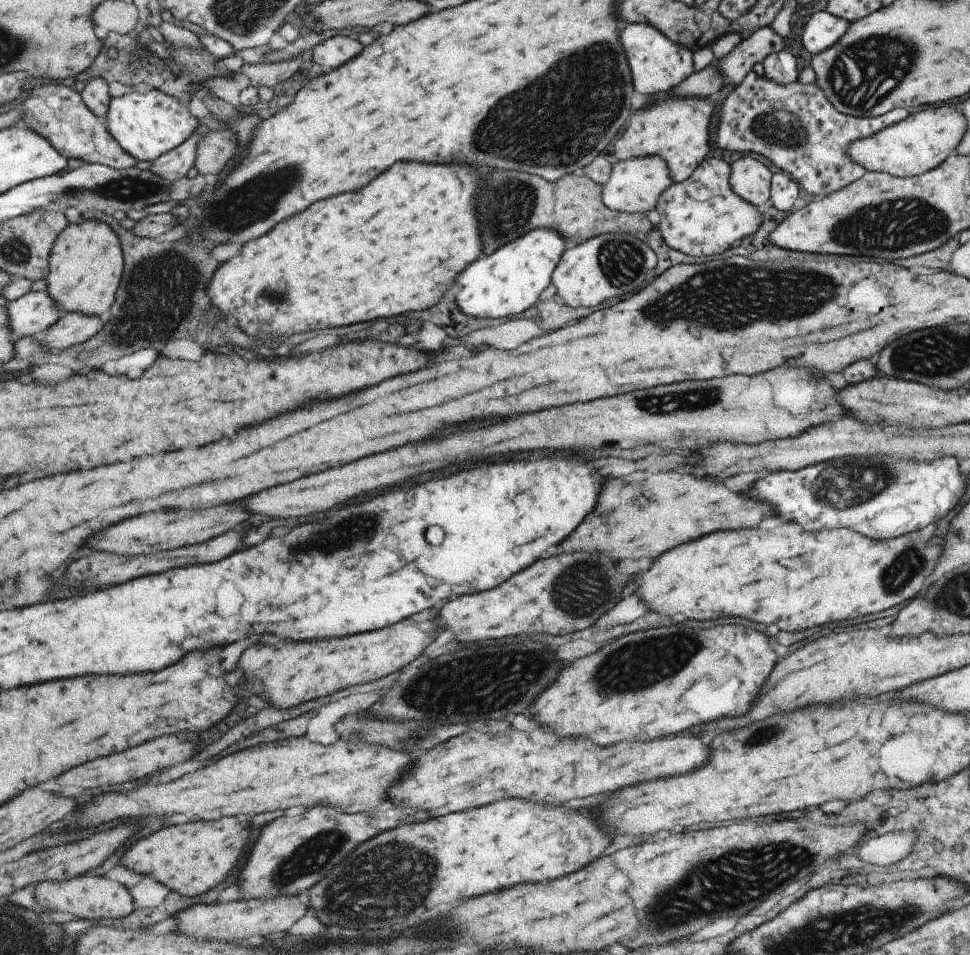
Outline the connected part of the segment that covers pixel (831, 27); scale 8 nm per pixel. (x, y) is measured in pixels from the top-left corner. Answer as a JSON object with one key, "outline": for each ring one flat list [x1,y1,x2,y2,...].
{"outline":[[825,11,815,12,803,26,800,43,811,54,821,52,845,35,850,24,851,22]]}

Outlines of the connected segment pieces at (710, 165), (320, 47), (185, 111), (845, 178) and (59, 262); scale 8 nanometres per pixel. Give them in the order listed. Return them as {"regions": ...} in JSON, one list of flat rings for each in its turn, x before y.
{"regions":[[[705,158,685,180,669,185,654,206,659,214,655,231,659,232,668,247,691,256,713,256,724,250,739,246,742,238,751,236,761,224,761,214,750,202,745,202,730,187,730,166,719,158]],[[345,36,331,37,320,41,313,46,307,61,319,64,325,70,333,70,345,62,349,62,353,56,357,56,363,50,363,46,357,40]],[[156,89,146,94,132,91,120,98,113,98,108,115,108,129,114,135,119,146,127,151,135,160,153,162,162,154,175,149,191,134,202,130,202,125,189,112,188,104,180,102,173,96,165,96]],[[749,71,744,77,743,80,729,92,721,106,717,106,717,114,720,111,719,123,717,124,717,135,715,136,715,145,721,150,729,150,729,152,739,152,739,154,759,154,763,158,768,158,769,162,783,170,784,173,787,173,796,183,807,192,807,194,813,194,813,196,827,196,828,194,834,193,835,191,845,188,848,184,851,184,854,180,861,178,867,171,855,161,850,159,848,155,848,145,853,141,861,140,865,137,870,137,875,133,879,132,881,129,887,128,892,124,898,123,900,120,903,120,907,115,907,110,901,109,891,109,882,115,876,117,852,117,849,115,844,115,842,112,835,110,834,106,831,106,831,103,825,98,823,91,816,84,802,84,802,83,791,83,790,85,779,86,774,82,771,82,769,79,766,79,764,76,756,76,753,71]],[[82,219,78,223,71,223,69,226,59,235,58,241,54,244,54,250,50,256,50,276,47,278,47,291,52,294,52,297,58,302,58,305,62,308,62,312,78,312,88,315,108,316,110,308,116,301,115,292,118,292,121,282,119,278,121,276,121,250,119,250,119,239,115,234,115,229,108,223,95,219]]]}

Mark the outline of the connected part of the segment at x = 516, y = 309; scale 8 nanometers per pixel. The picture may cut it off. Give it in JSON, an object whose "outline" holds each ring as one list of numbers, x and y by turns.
{"outline":[[537,227,515,238,493,254,475,260,457,276,459,293,455,296,456,305,468,317,501,318,513,316,527,310,538,302,550,283,550,276,565,250,565,239,549,227]]}

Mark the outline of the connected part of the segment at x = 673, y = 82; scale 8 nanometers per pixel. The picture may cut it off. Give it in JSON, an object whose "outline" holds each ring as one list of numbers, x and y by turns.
{"outline":[[645,23,625,26,619,32,619,40,627,54,634,91,645,96,667,93,696,69,691,49,671,42,662,32]]}

